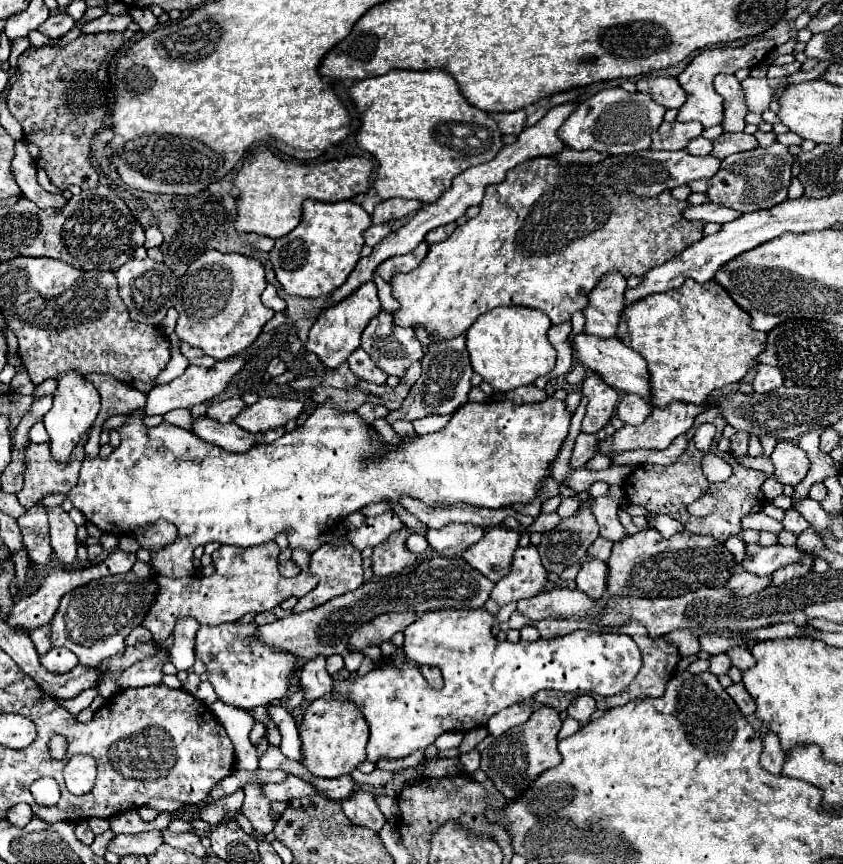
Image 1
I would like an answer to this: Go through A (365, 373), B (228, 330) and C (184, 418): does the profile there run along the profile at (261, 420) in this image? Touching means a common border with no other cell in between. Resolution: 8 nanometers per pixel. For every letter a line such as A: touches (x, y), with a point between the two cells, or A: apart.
A: apart
B: apart
C: apart

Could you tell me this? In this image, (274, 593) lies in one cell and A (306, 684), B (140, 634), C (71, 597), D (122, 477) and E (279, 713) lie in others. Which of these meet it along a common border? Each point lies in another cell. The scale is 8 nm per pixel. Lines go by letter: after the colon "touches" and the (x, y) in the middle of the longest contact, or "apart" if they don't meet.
A: apart
B: touches (148, 630)
C: touches (154, 600)
D: touches (247, 547)
E: apart

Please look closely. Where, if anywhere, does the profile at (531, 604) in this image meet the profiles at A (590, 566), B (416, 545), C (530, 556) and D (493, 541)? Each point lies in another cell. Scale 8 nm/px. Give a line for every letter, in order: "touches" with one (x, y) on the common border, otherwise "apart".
A: touches (586, 594)
B: apart
C: touches (528, 597)
D: apart

